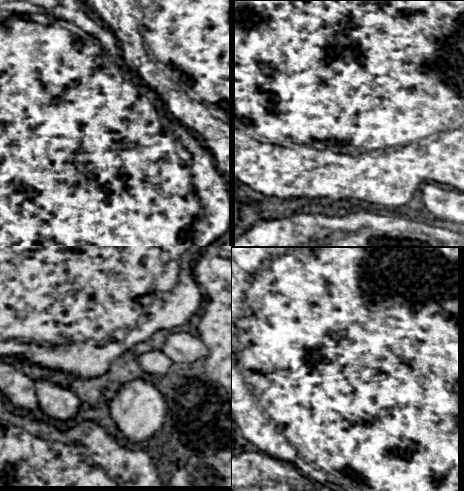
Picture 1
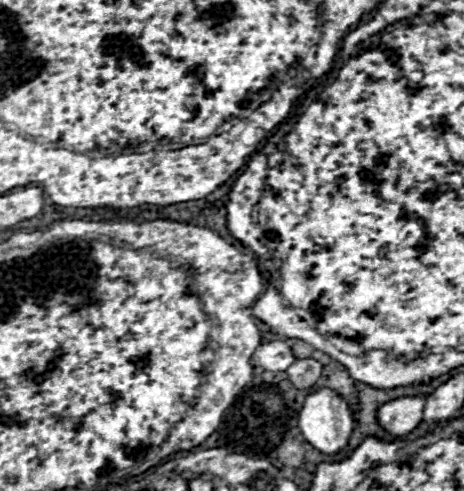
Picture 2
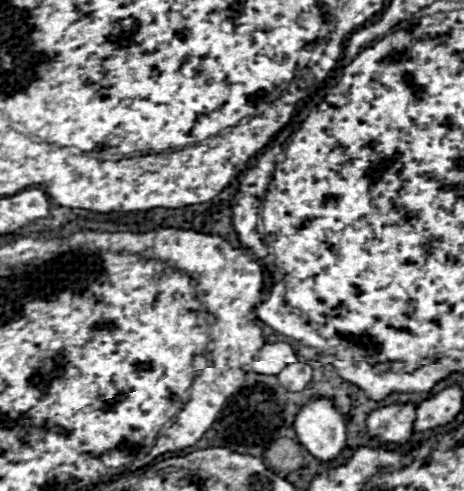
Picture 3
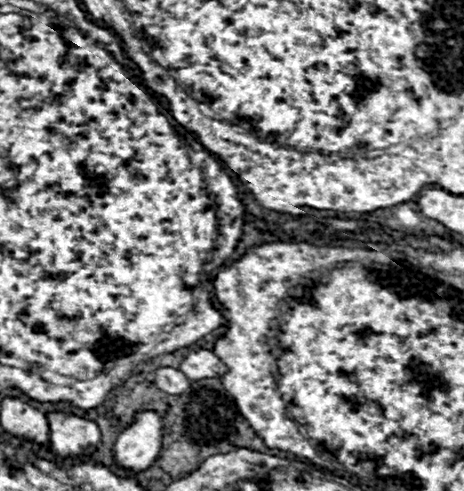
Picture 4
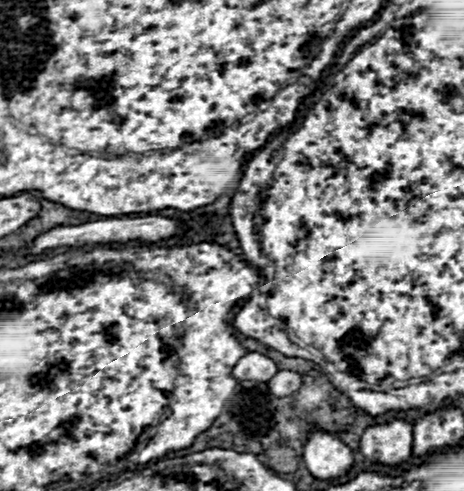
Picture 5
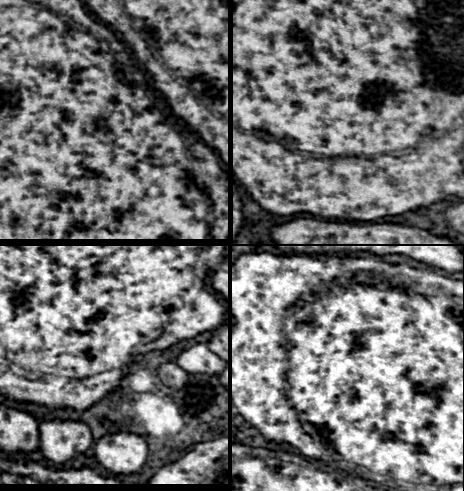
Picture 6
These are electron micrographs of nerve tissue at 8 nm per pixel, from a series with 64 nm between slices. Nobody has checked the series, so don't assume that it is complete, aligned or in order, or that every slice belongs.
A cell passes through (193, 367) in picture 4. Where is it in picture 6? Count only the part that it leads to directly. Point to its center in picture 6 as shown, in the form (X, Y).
(200, 359)

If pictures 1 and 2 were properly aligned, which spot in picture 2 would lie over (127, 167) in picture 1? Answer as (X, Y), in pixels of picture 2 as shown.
(333, 167)

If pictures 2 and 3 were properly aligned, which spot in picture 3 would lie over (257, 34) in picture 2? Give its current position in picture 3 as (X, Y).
(263, 33)

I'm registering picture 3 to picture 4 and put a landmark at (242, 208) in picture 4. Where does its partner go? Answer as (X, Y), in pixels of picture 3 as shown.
(232, 203)

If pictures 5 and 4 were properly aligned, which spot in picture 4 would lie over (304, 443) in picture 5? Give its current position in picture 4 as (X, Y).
(157, 444)

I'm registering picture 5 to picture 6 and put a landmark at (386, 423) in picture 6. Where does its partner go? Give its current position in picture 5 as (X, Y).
(68, 426)

